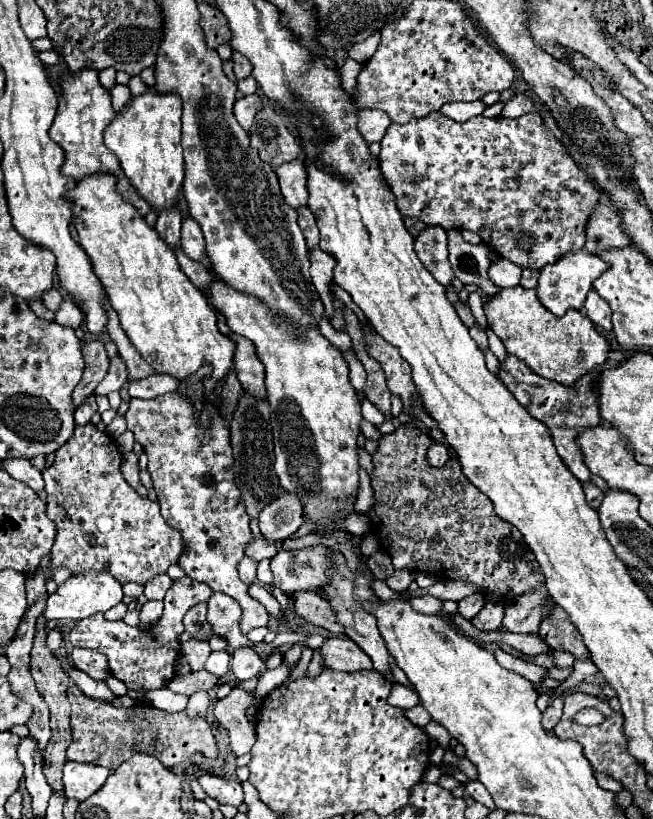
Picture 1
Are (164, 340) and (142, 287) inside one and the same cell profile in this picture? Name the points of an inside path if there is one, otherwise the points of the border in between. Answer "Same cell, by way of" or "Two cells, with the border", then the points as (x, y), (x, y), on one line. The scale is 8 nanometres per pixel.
Same cell, by way of (155, 314)

